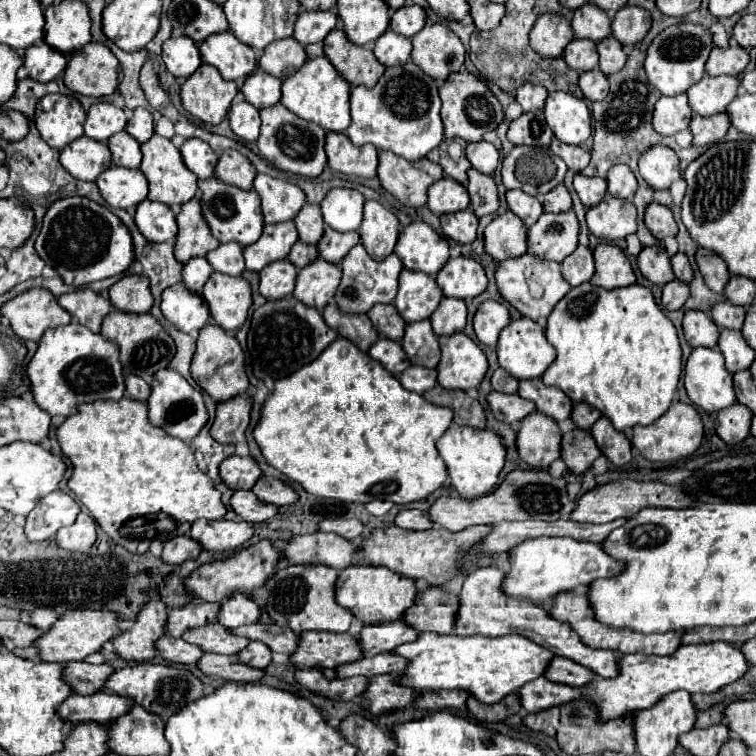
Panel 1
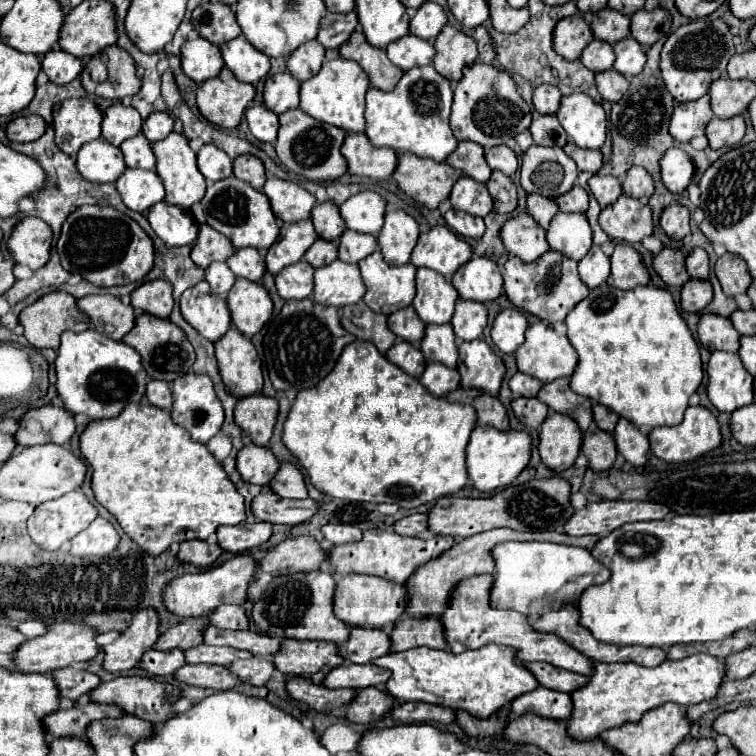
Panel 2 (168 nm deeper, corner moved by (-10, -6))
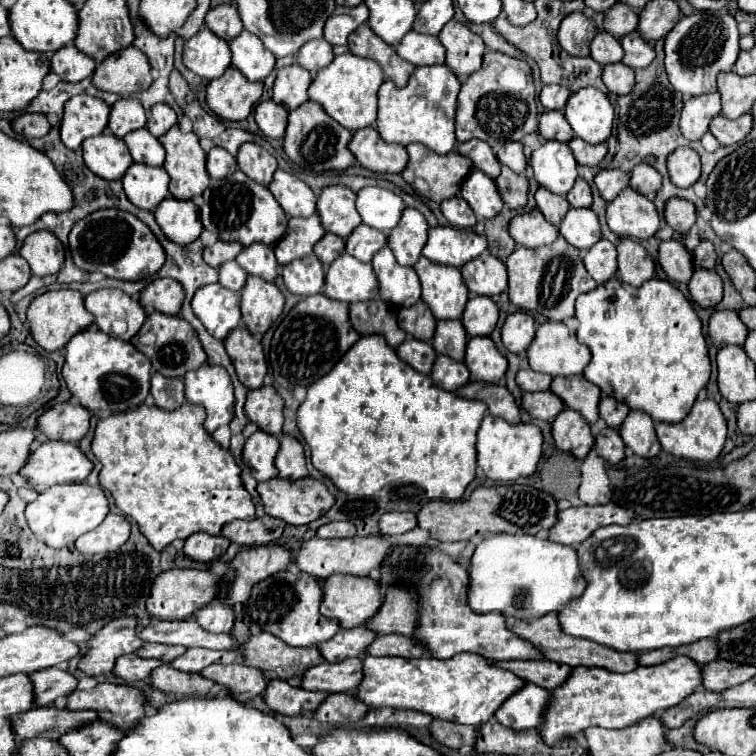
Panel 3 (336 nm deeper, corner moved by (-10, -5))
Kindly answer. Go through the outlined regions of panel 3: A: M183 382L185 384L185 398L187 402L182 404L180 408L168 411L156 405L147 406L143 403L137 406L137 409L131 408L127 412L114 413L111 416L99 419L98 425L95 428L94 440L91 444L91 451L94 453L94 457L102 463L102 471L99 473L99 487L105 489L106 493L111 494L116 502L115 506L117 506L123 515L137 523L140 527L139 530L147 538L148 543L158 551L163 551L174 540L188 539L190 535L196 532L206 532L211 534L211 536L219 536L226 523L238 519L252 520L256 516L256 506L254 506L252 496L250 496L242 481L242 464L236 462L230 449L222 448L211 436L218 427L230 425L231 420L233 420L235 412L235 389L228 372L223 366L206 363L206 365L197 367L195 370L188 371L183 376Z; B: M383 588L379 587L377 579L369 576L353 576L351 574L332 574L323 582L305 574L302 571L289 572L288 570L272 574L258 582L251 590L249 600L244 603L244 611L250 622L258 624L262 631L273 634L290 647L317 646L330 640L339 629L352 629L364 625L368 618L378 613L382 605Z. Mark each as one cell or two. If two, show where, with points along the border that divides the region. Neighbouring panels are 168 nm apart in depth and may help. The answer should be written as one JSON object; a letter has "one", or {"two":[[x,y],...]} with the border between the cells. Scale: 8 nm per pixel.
{"A":{"two":[[187,402],[190,401],[193,404],[198,404],[204,410],[203,427],[210,435]]},"B":{"two":[[322,582],[318,609],[326,618],[334,618],[341,628]]}}

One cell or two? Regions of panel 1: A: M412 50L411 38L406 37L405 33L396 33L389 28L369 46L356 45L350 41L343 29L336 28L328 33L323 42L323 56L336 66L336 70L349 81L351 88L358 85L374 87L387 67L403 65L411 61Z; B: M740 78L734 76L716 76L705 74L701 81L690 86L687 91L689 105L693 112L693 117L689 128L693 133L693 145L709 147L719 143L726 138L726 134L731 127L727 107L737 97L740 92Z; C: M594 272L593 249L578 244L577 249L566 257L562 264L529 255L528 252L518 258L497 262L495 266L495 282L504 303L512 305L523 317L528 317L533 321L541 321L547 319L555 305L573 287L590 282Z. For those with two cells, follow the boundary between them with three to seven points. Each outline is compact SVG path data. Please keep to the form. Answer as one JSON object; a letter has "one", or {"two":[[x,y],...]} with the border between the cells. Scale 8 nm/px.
{"A":{"two":[[372,45],[373,55],[386,68]]},"B":{"two":[[726,112],[720,111],[706,116],[697,113],[693,114]]},"C":{"two":[[561,264],[561,274],[572,287]]}}

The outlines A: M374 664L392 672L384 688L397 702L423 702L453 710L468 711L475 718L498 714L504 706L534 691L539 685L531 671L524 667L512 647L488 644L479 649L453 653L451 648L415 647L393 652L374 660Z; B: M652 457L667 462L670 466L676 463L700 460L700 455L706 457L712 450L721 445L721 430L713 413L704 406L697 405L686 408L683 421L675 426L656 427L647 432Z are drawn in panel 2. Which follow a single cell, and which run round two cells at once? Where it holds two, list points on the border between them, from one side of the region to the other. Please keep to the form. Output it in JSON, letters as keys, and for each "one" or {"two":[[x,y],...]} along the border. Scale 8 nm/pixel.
{"A":"one","B":"one"}

